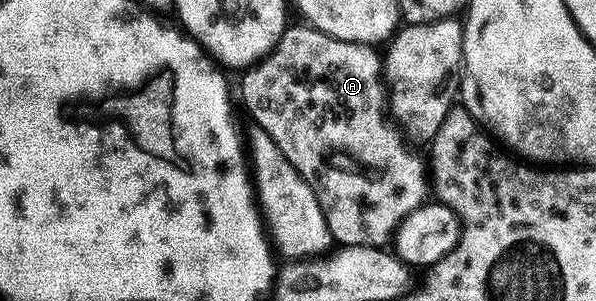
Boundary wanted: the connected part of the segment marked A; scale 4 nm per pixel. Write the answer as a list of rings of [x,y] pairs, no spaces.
[[[289,25],[278,40],[276,49],[265,56],[265,58],[261,58],[255,66],[247,67],[247,69],[239,75],[239,78],[241,77],[240,98],[244,101],[244,106],[248,109],[249,116],[252,117],[251,121],[255,123],[255,125],[261,126],[261,128],[268,133],[270,140],[274,140],[274,144],[278,144],[282,156],[286,156],[286,160],[290,160],[290,164],[294,164],[294,168],[302,176],[302,180],[306,180],[306,184],[310,184],[310,188],[314,192],[314,196],[322,208],[326,224],[332,233],[333,243],[339,244],[341,247],[352,245],[375,246],[379,248],[387,247],[389,242],[393,239],[394,233],[397,230],[397,226],[400,225],[400,222],[403,221],[405,216],[412,213],[414,209],[418,209],[425,201],[425,163],[423,166],[423,164],[420,163],[419,156],[411,154],[411,152],[408,151],[409,143],[407,141],[404,141],[404,143],[400,140],[401,135],[397,133],[386,117],[386,88],[382,83],[381,55],[379,53],[376,55],[375,52],[372,51],[375,49],[373,49],[371,45],[363,42],[338,40],[334,36],[323,34],[320,30],[315,30],[315,28],[310,25],[299,25],[300,26]]]

